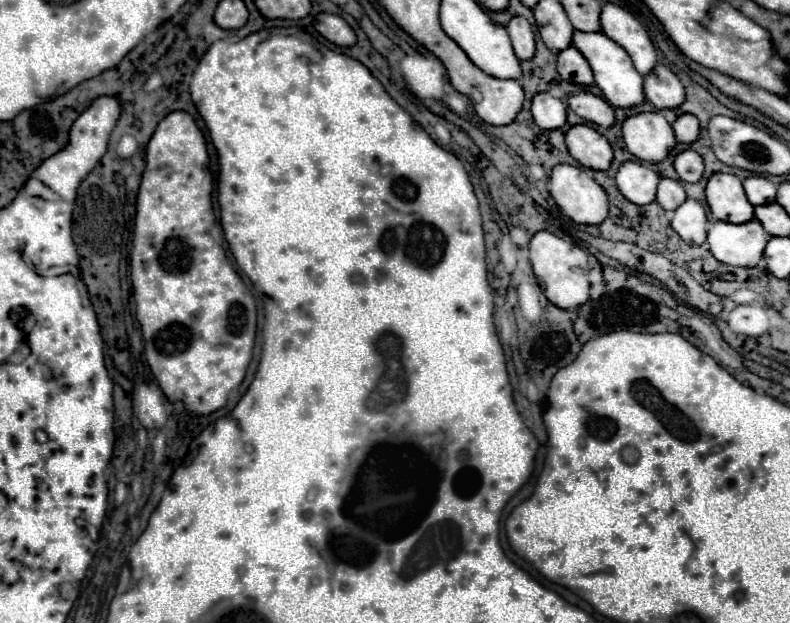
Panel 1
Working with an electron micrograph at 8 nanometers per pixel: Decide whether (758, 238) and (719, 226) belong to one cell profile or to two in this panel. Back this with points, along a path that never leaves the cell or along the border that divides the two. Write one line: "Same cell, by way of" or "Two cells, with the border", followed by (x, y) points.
Same cell, by way of (738, 245)

